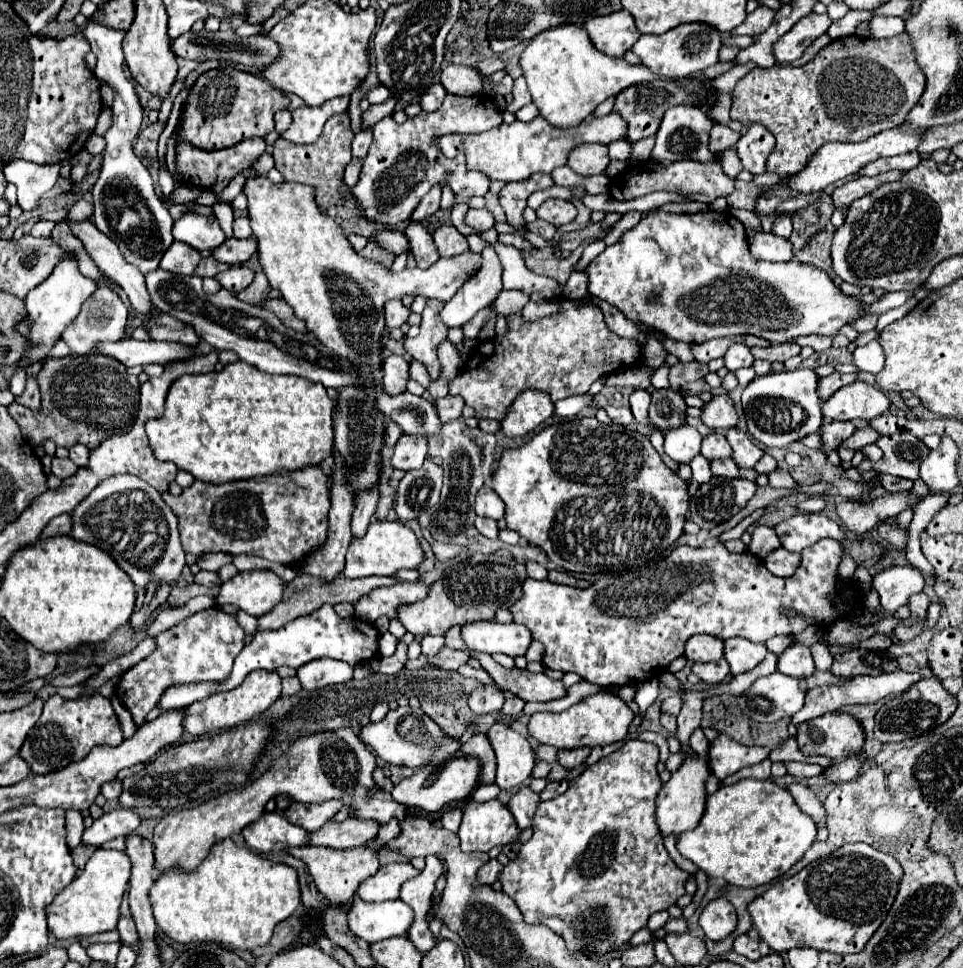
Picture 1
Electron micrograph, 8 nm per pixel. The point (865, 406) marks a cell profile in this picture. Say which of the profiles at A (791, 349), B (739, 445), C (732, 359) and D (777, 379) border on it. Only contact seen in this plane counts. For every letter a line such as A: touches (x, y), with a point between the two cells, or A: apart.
A: apart
B: apart
C: apart
D: touches (821, 408)

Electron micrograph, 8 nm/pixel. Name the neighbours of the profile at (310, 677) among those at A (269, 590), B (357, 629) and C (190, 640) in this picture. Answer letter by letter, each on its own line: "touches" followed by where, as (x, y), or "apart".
A: apart
B: touches (326, 657)
C: apart

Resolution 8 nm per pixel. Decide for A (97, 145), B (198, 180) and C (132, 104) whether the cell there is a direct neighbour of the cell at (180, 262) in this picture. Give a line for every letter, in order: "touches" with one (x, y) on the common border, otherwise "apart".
A: apart
B: apart
C: touches (165, 252)

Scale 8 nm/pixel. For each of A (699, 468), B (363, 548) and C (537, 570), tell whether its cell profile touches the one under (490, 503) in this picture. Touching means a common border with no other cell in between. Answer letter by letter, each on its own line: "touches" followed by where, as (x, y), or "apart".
A: apart
B: apart
C: apart

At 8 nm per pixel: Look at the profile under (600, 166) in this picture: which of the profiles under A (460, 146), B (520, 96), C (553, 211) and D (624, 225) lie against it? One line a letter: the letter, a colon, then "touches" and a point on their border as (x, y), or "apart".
A: touches (584, 144)
B: apart
C: apart
D: apart

